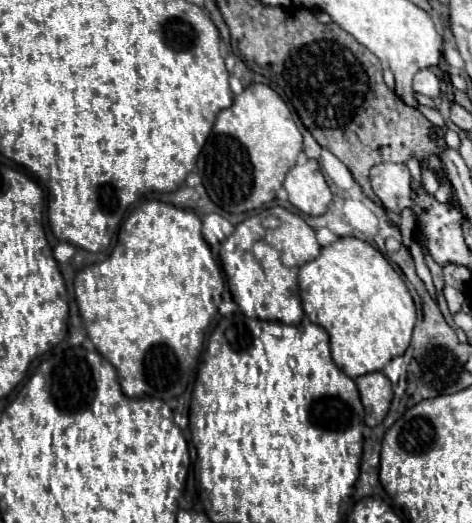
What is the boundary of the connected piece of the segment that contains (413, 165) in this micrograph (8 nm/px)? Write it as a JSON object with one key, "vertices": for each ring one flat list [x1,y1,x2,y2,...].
{"vertices":[[411,157,407,161,406,165,411,173,412,178,411,187,413,189,413,197,415,197,415,191,417,191,417,189,422,185,421,166,415,157]]}

